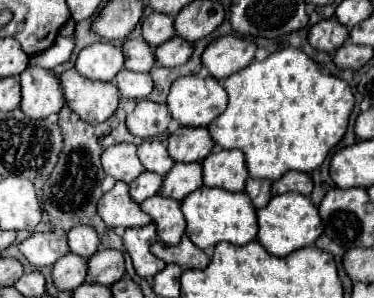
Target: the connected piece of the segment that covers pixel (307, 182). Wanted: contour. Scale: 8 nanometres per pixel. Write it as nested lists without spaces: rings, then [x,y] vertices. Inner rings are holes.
[[[288,172],[284,174],[284,178],[276,180],[274,182],[274,190],[278,194],[284,194],[284,192],[298,192],[298,194],[304,194],[304,196],[310,196],[314,188],[314,182],[310,178],[310,174],[304,174],[304,172]]]

